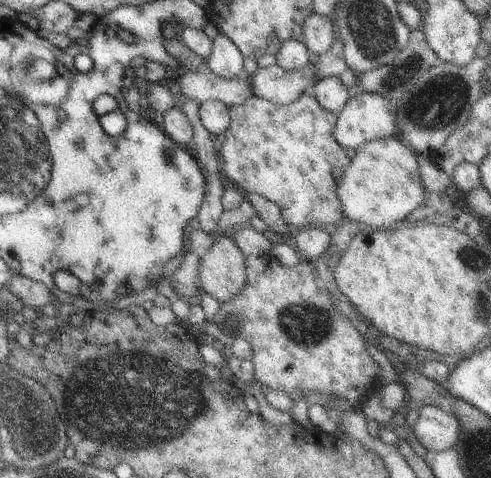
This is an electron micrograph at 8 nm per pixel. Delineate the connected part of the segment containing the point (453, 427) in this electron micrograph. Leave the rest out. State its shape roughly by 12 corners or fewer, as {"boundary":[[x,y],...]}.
{"boundary":[[421,408],[413,430],[424,448],[440,452],[462,436],[457,416]]}

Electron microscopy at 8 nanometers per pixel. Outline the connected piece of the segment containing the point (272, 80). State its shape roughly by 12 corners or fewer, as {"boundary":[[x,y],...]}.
{"boundary":[[313,57],[303,69],[276,63],[252,76],[253,96],[287,105],[315,80]]}

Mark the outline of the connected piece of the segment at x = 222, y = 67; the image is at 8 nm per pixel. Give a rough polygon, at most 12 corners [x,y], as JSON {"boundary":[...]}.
{"boundary":[[224,33],[213,40],[207,68],[219,77],[237,77],[244,55]]}

